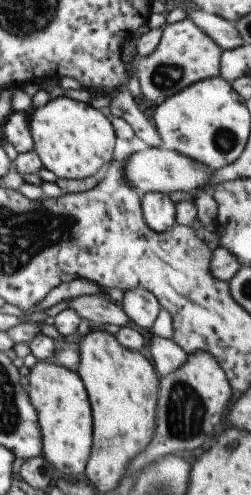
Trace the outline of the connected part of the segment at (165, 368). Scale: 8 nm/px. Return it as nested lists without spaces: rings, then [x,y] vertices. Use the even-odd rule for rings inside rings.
[[[153,335],[147,348],[159,377],[173,373],[187,359],[186,353],[172,339]]]

